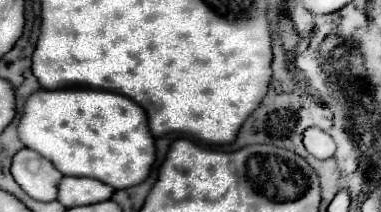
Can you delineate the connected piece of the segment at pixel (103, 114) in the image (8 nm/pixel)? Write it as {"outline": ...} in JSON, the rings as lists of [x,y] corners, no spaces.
{"outline":[[[65,88],[65,90],[37,90],[25,102],[23,118],[19,122],[21,142],[51,160],[63,176],[91,176],[111,184],[115,190],[141,184],[155,162],[155,138],[147,124],[147,114],[139,104],[117,92],[93,90],[93,88]]]}

